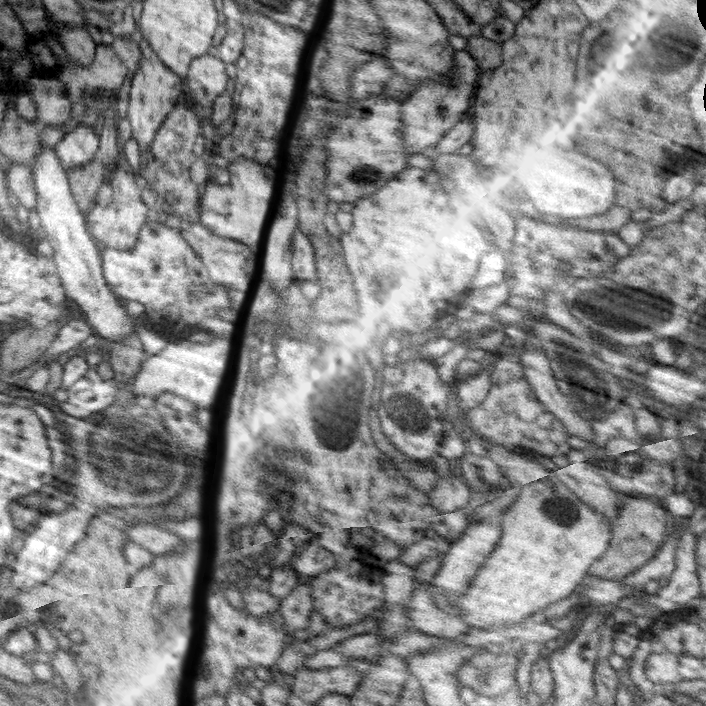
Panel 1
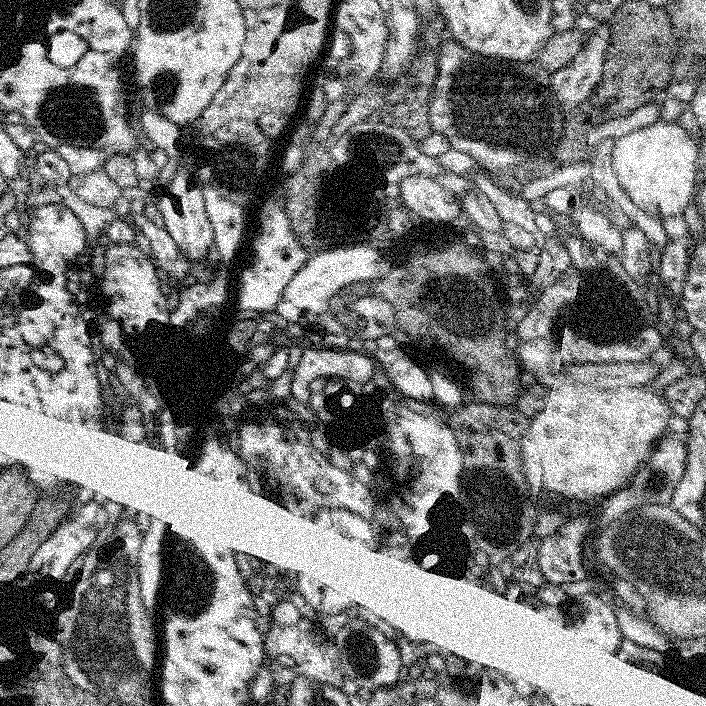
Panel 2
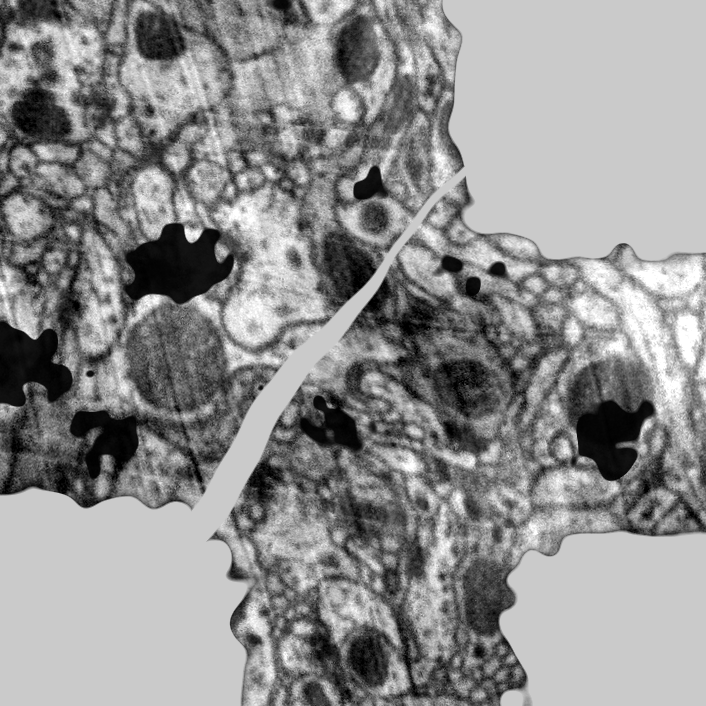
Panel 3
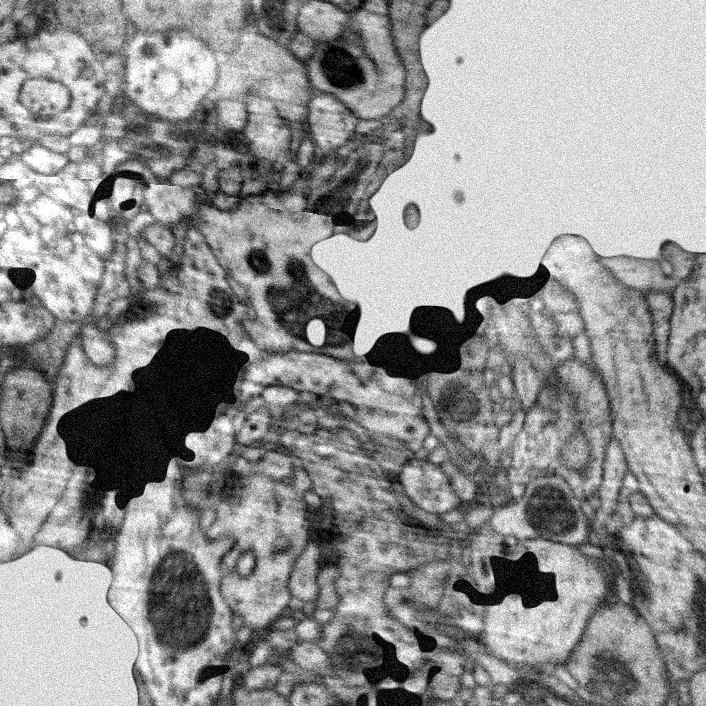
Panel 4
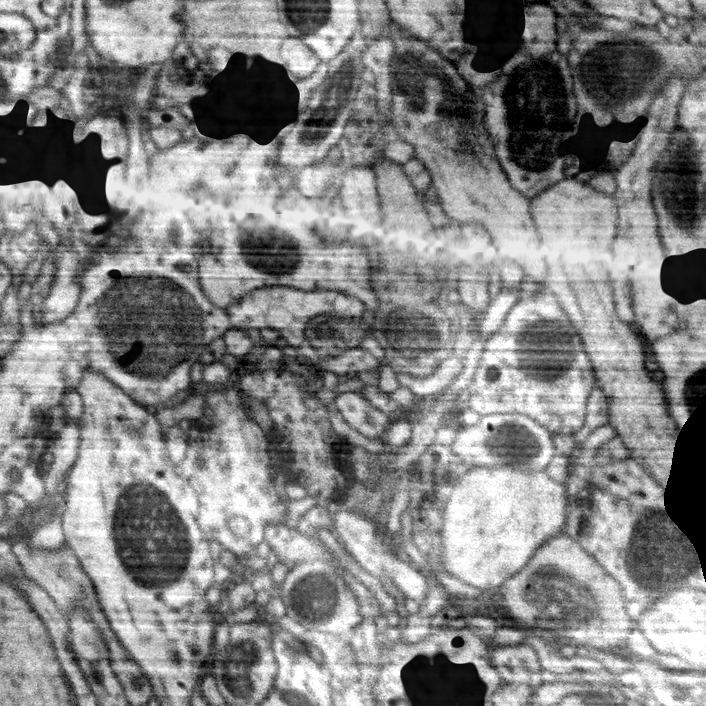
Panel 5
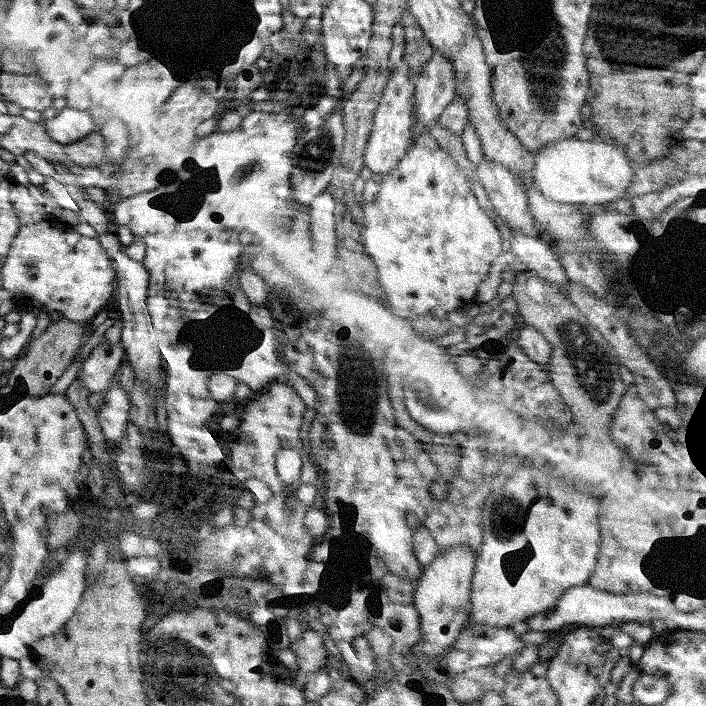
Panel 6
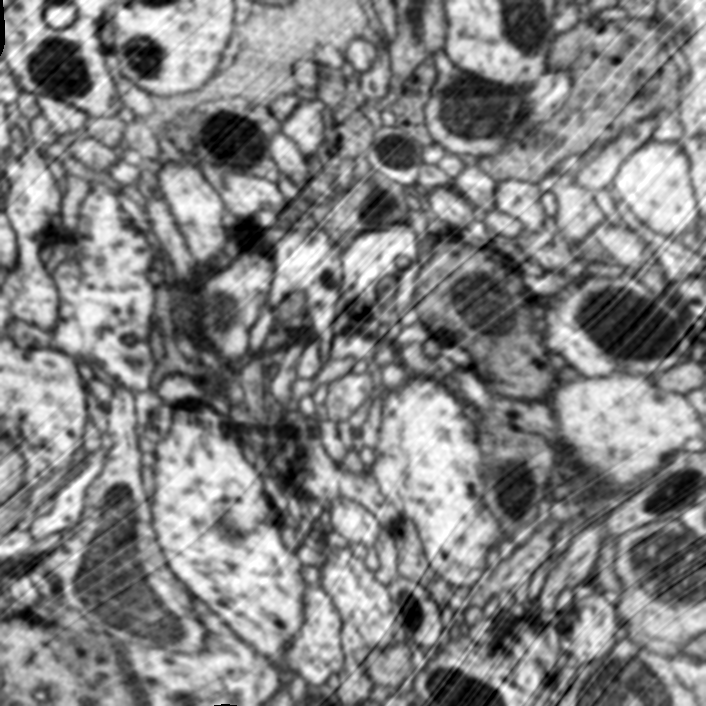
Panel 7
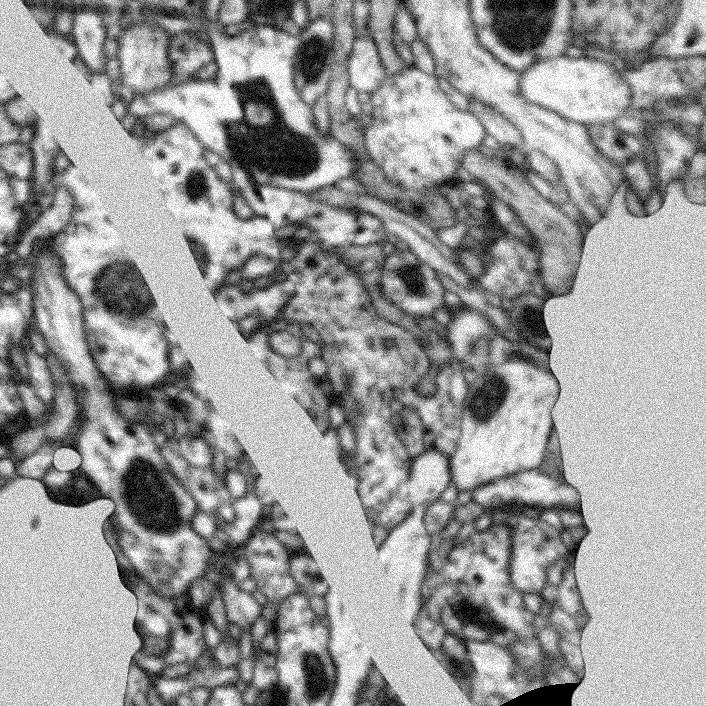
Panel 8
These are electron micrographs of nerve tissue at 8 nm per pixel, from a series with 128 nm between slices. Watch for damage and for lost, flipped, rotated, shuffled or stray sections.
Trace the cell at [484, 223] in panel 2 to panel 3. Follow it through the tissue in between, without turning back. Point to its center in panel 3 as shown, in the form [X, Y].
[518, 320]

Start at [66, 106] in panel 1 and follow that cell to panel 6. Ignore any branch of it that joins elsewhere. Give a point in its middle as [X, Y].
[30, 93]

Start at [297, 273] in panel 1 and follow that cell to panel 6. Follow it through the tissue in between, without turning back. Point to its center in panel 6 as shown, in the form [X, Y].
[322, 209]

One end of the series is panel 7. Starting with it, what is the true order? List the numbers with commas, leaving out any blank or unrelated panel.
7, 2, 3, 5, 4, 8, 6, 1

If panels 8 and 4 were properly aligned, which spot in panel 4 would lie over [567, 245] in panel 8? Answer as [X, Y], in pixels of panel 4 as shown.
[574, 416]

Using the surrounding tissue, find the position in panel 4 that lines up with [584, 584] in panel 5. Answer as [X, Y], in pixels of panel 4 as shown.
[643, 660]

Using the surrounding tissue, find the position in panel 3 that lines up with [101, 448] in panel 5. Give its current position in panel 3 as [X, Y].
[129, 487]

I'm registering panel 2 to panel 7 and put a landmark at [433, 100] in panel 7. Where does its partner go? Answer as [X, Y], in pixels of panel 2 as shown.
[429, 96]

